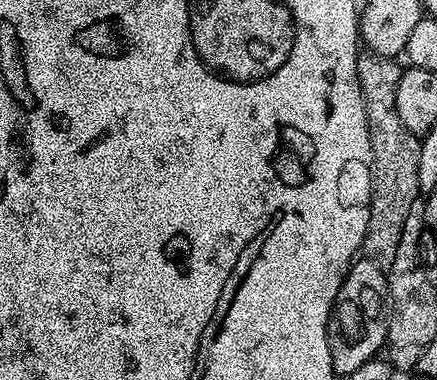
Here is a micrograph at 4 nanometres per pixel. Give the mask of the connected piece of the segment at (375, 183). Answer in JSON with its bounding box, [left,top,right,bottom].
[357,53,421,269]

